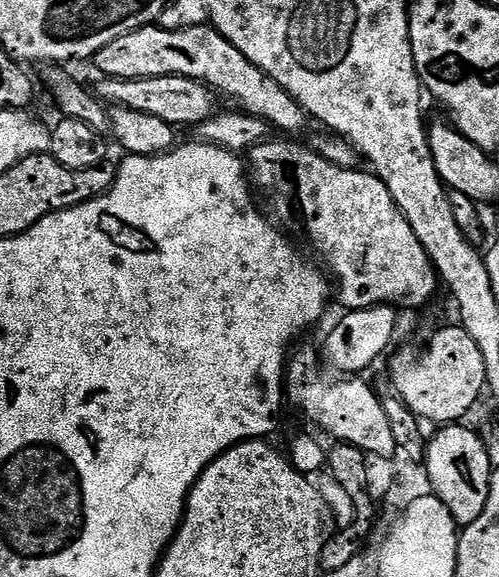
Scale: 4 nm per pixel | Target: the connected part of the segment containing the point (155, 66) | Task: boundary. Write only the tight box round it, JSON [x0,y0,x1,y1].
[94,26,310,134]

